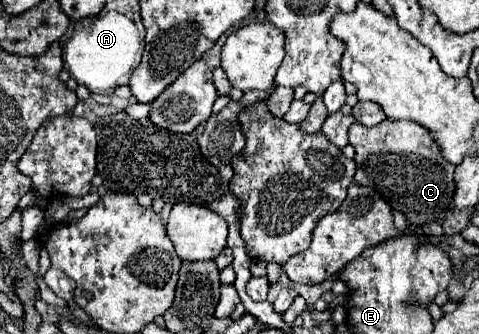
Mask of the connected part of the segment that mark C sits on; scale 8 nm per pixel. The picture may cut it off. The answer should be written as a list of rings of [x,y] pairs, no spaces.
[[[385,120],[373,128],[353,124],[349,128],[349,144],[355,148],[355,182],[377,190],[393,210],[405,214],[413,228],[421,230],[429,226],[443,210],[451,208],[455,192],[455,166],[443,158],[429,128],[417,122],[393,120]]]

